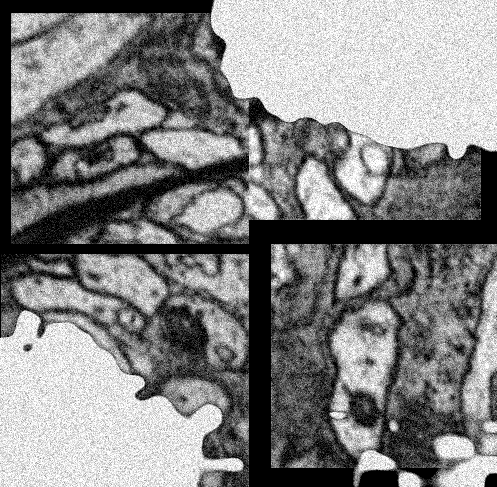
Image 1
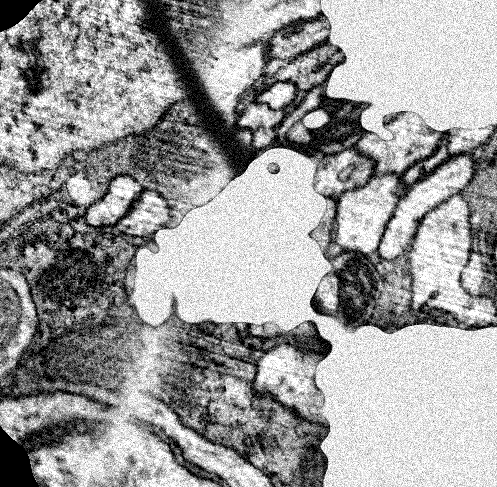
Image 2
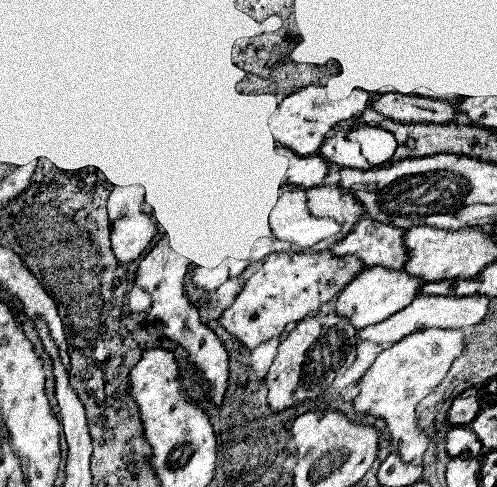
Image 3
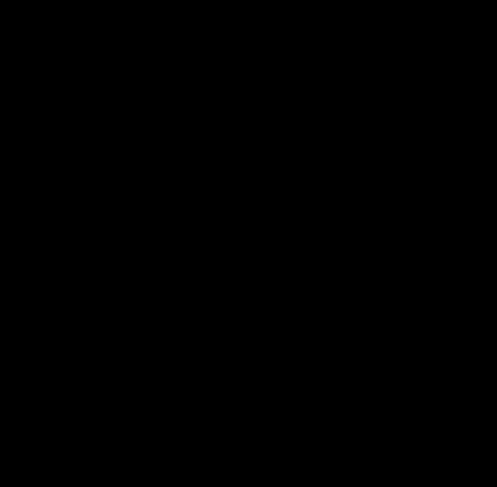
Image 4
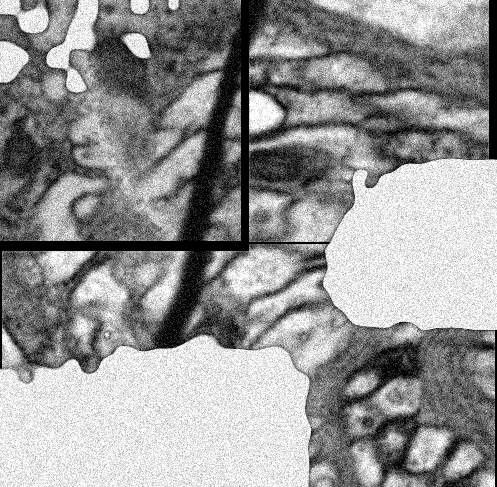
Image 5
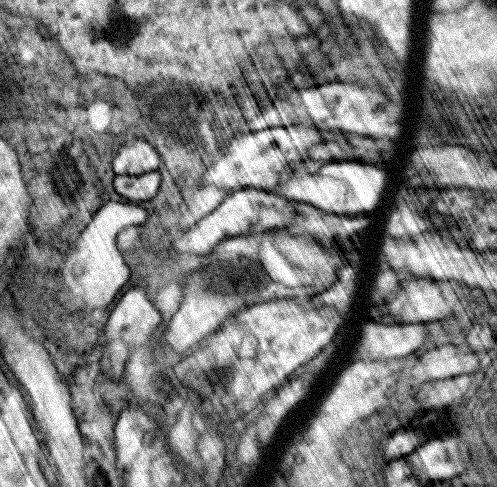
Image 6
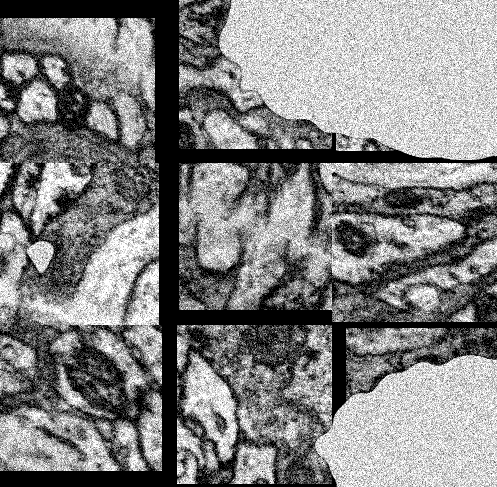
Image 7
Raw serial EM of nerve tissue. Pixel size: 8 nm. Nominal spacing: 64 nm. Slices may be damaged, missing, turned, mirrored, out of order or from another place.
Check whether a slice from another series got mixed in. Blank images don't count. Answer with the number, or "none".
none

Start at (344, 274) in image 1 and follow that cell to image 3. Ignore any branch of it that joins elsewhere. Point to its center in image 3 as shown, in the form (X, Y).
(161, 273)

